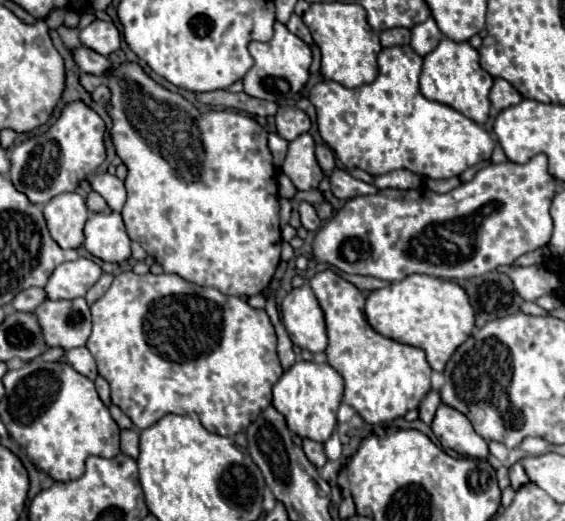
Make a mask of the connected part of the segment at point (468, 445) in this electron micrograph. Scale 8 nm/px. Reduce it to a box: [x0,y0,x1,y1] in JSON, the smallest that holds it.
[431,404,489,460]

